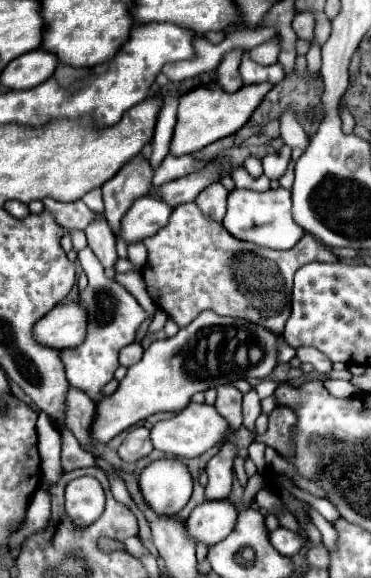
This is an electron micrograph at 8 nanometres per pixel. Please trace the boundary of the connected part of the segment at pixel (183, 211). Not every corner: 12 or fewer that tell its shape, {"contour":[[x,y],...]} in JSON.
{"contour":[[194,202],[146,238],[148,296],[282,334],[294,272],[338,260],[308,232],[238,240]]}

